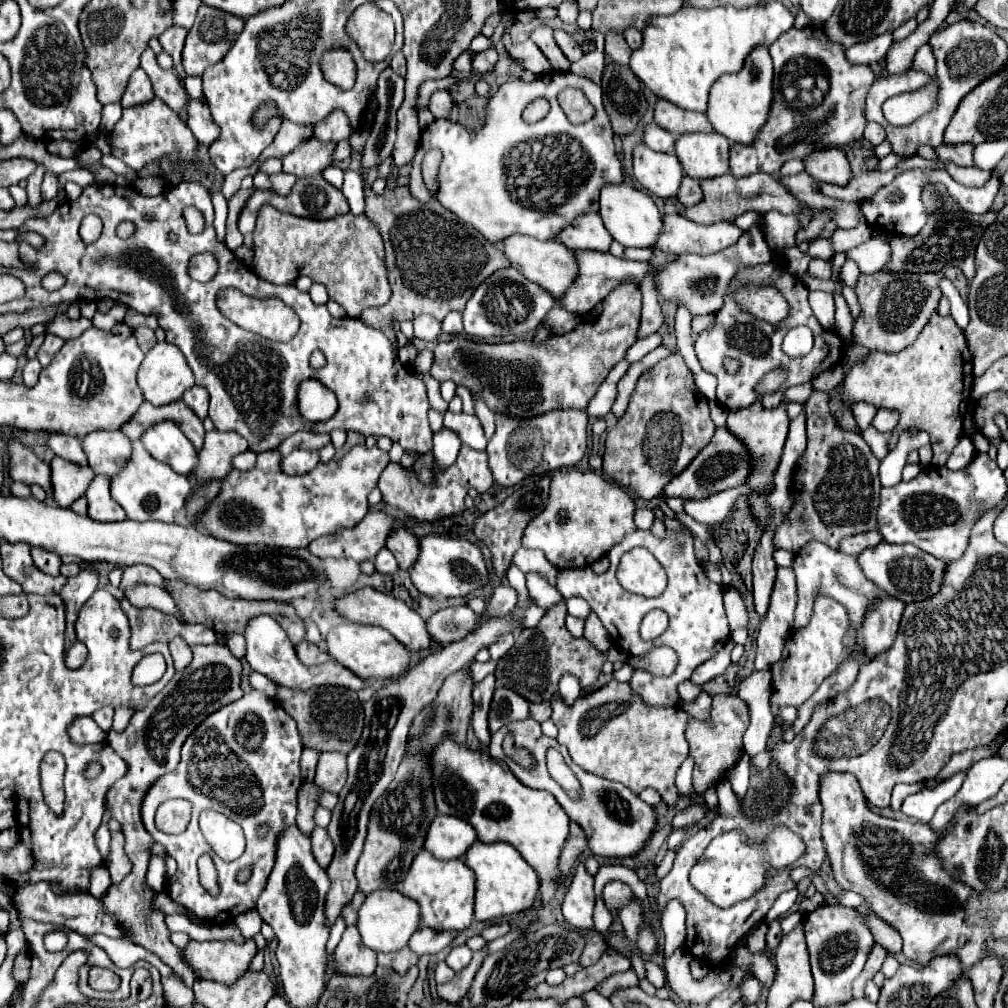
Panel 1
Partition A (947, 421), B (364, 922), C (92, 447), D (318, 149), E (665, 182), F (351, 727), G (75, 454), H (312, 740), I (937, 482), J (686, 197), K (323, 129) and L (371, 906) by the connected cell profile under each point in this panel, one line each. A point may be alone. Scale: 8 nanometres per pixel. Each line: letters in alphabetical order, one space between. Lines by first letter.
A
B L
C
D
E
F H
G
I
J
K

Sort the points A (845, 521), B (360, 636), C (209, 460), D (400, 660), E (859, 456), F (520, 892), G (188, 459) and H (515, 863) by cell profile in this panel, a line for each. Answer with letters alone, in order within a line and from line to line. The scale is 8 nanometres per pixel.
A E
B D
C
F H
G

